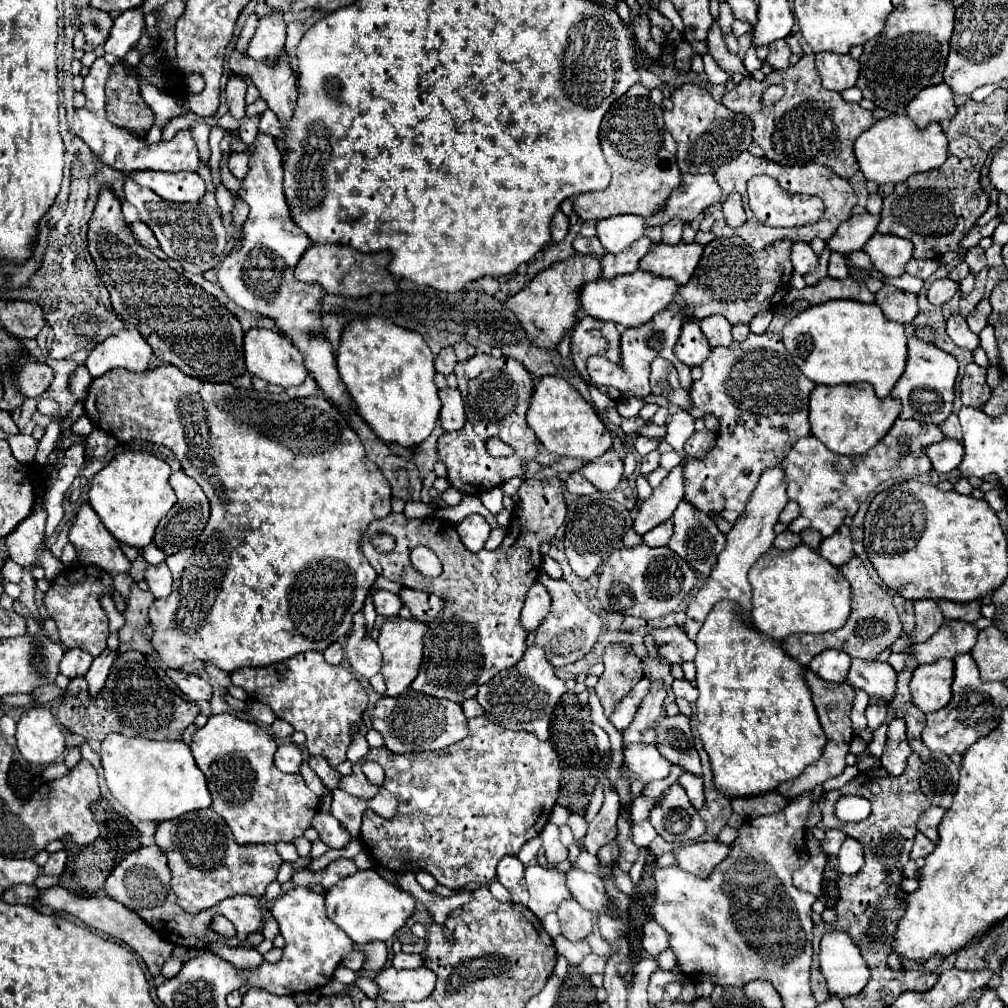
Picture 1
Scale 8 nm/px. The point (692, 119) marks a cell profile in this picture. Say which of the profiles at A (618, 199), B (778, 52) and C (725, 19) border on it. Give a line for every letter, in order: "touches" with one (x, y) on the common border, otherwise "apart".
A: touches (677, 165)
B: apart
C: apart

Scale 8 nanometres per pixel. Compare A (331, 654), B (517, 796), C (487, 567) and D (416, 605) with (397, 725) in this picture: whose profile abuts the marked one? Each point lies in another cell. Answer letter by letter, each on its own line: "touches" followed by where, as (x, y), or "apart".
A: apart
B: touches (402, 753)
C: touches (434, 696)
D: apart

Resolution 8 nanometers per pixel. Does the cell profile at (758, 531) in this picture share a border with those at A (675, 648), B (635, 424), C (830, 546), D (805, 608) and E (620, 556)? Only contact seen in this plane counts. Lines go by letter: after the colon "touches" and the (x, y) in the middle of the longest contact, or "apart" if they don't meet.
A: touches (687, 636)
B: apart
C: apart
D: touches (751, 586)
E: touches (693, 591)

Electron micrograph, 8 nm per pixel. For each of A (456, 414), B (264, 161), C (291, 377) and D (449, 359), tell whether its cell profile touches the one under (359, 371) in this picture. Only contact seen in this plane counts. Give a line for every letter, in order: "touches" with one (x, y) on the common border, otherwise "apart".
A: touches (441, 404)
B: touches (343, 383)
C: apart
D: touches (433, 363)

